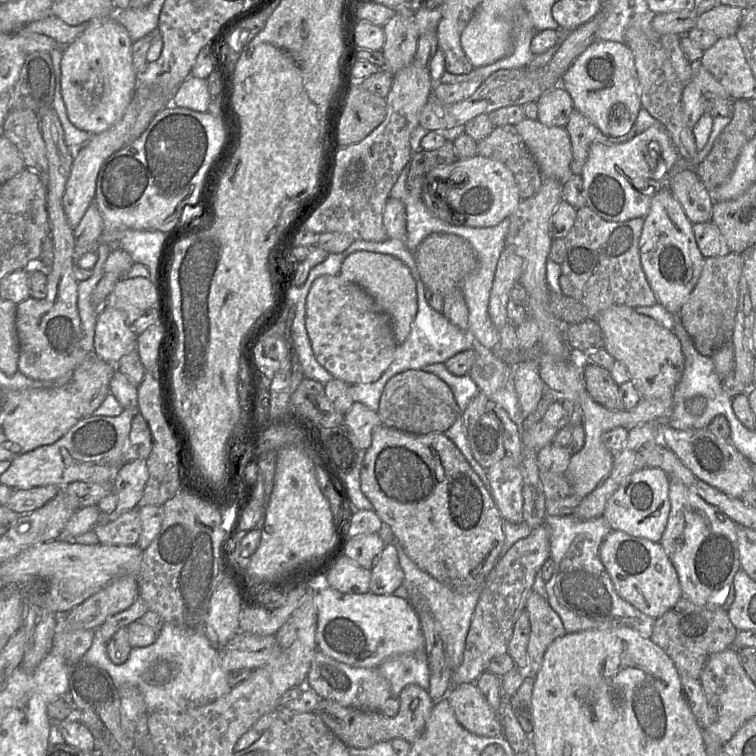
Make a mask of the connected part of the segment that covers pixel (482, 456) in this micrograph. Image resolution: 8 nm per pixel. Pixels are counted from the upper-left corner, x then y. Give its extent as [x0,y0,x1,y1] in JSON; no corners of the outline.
[467,411,506,469]

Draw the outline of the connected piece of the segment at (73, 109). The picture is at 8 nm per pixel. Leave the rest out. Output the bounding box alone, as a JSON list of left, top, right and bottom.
[61,17,138,134]

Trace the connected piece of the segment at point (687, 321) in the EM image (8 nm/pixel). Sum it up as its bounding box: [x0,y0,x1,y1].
[679,253,743,357]

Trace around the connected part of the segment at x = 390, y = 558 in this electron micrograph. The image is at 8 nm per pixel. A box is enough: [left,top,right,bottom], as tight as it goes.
[370,543,404,595]

